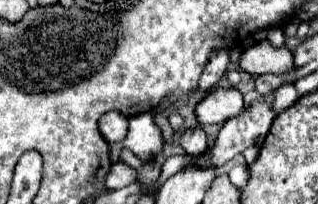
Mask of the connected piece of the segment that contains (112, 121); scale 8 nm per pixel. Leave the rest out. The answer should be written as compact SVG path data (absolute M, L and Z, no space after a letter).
M109 111L99 119L101 125L101 135L107 143L117 143L123 141L127 135L127 117L117 111Z

